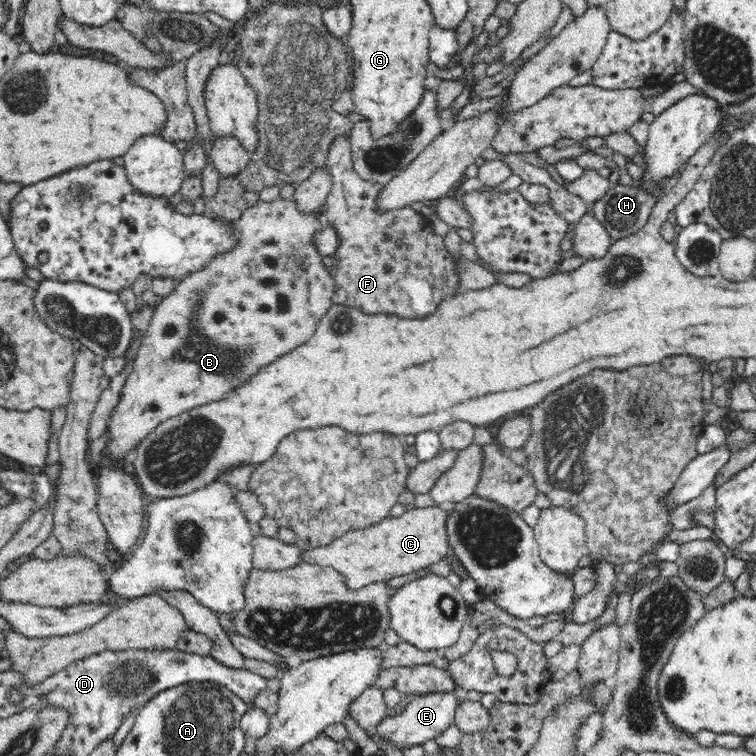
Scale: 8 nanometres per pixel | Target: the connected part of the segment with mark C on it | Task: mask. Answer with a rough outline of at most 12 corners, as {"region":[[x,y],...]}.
{"region":[[416,507],[302,561],[340,571],[350,590],[446,557],[446,518]]}

